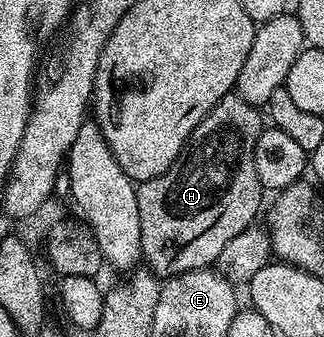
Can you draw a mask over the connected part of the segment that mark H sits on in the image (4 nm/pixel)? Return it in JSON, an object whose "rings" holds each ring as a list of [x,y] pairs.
{"rings":[[[236,92],[224,94],[213,105],[211,112],[207,112],[201,125],[191,132],[189,141],[182,148],[180,156],[159,176],[137,186],[141,252],[144,261],[150,267],[165,266],[165,262],[173,258],[173,250],[177,250],[181,242],[189,242],[189,238],[197,238],[205,222],[213,222],[213,218],[221,218],[221,214],[225,214],[225,202],[229,202],[229,198],[221,194],[221,190],[225,190],[225,178],[241,178],[241,206],[237,206],[237,210],[241,210],[241,218],[237,218],[237,222],[241,222],[241,226],[245,229],[254,225],[256,218],[253,217],[261,210],[261,194],[263,195],[261,181],[255,172],[255,144],[263,129],[261,118],[263,122],[262,111],[247,100],[243,100],[240,94]]]}

